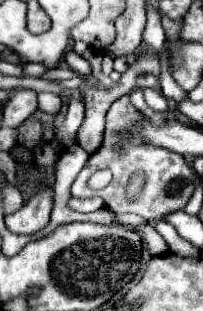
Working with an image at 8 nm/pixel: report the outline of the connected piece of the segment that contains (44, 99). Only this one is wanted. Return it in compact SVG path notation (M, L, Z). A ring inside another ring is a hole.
M39 94L37 102L39 102L37 110L45 112L45 114L51 114L51 116L57 116L61 106L63 106L63 98L57 96L57 94Z

